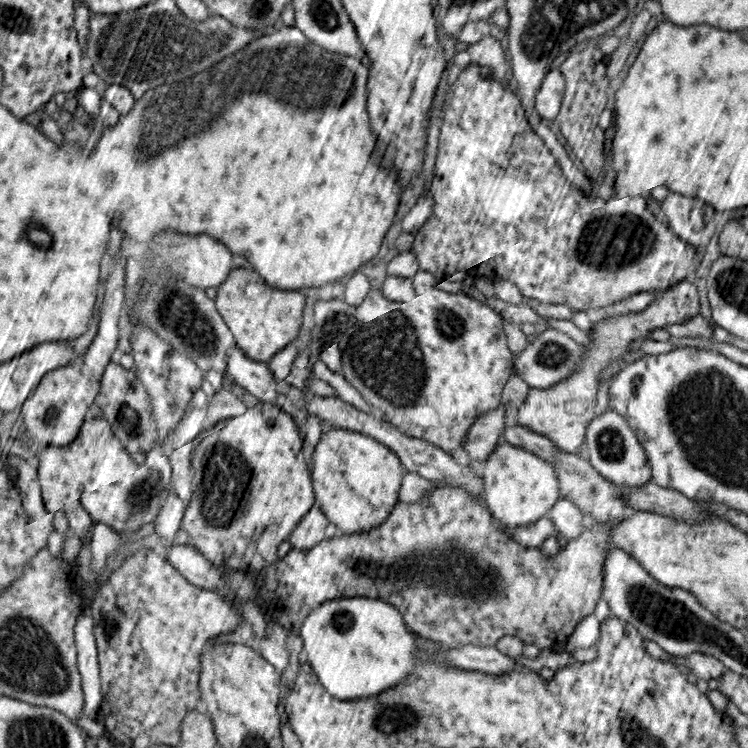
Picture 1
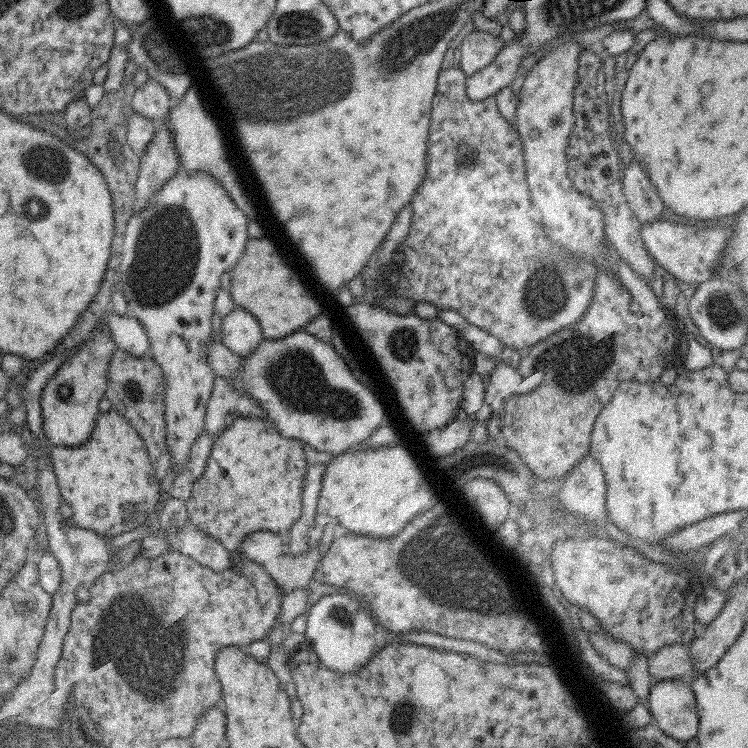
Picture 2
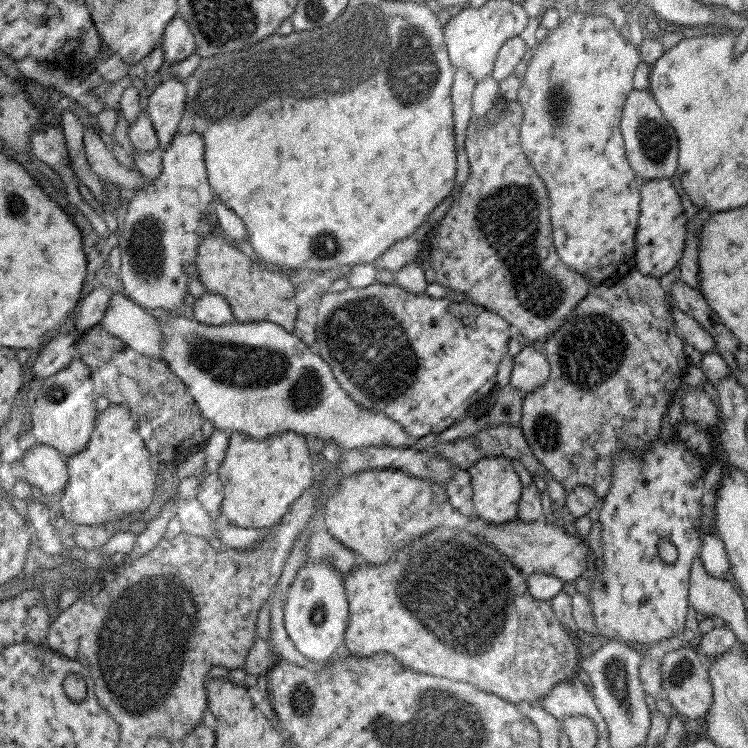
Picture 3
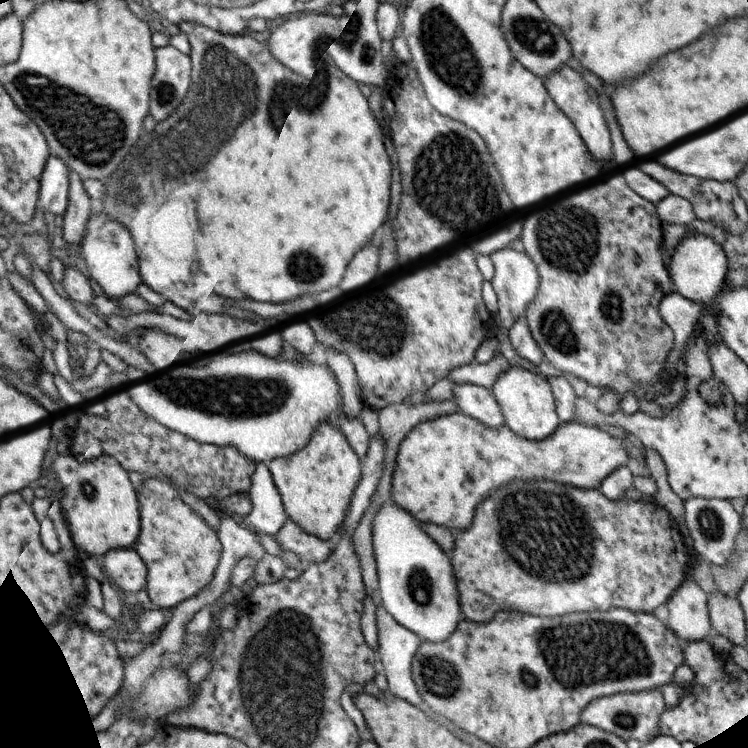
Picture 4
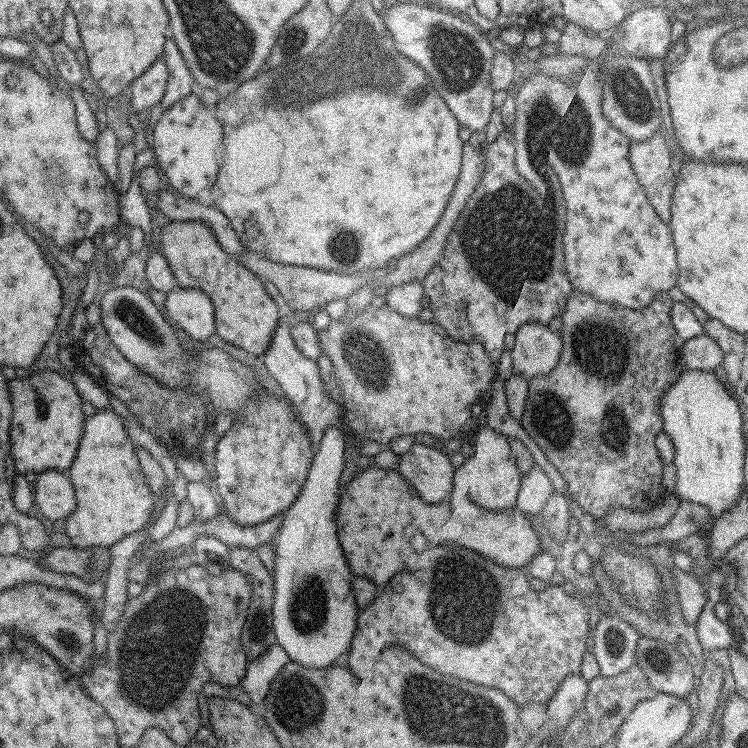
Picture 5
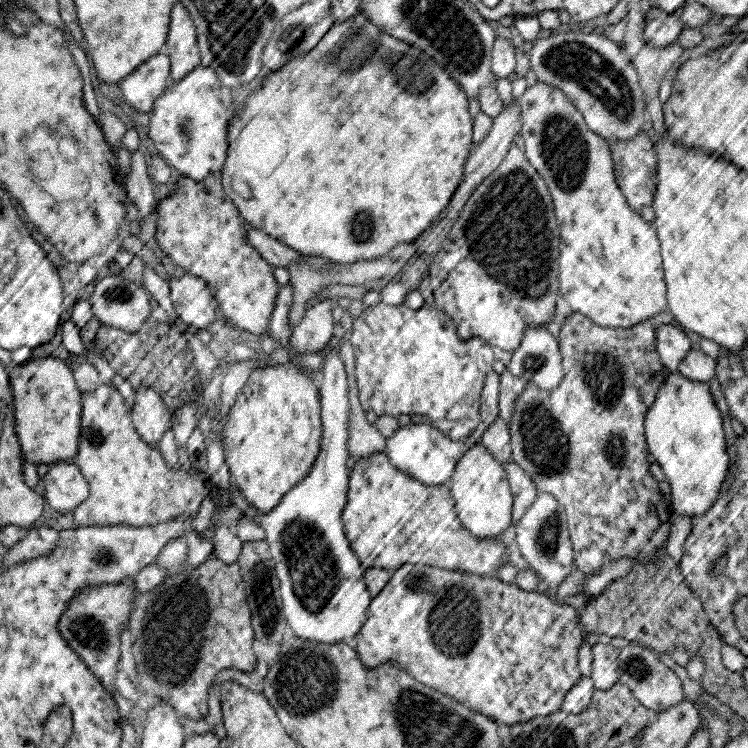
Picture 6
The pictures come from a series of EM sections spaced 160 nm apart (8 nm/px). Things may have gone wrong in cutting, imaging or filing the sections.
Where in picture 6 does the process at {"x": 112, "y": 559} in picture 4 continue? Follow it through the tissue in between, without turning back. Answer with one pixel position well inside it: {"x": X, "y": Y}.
{"x": 65, "y": 487}

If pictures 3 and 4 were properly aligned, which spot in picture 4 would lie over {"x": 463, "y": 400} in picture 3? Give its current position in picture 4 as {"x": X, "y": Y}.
{"x": 466, "y": 329}

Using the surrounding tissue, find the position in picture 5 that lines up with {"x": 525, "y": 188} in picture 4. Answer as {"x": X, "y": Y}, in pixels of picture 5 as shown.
{"x": 578, "y": 236}

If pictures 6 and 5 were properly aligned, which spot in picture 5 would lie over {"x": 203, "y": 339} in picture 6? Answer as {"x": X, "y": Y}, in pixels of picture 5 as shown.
{"x": 197, "y": 354}

